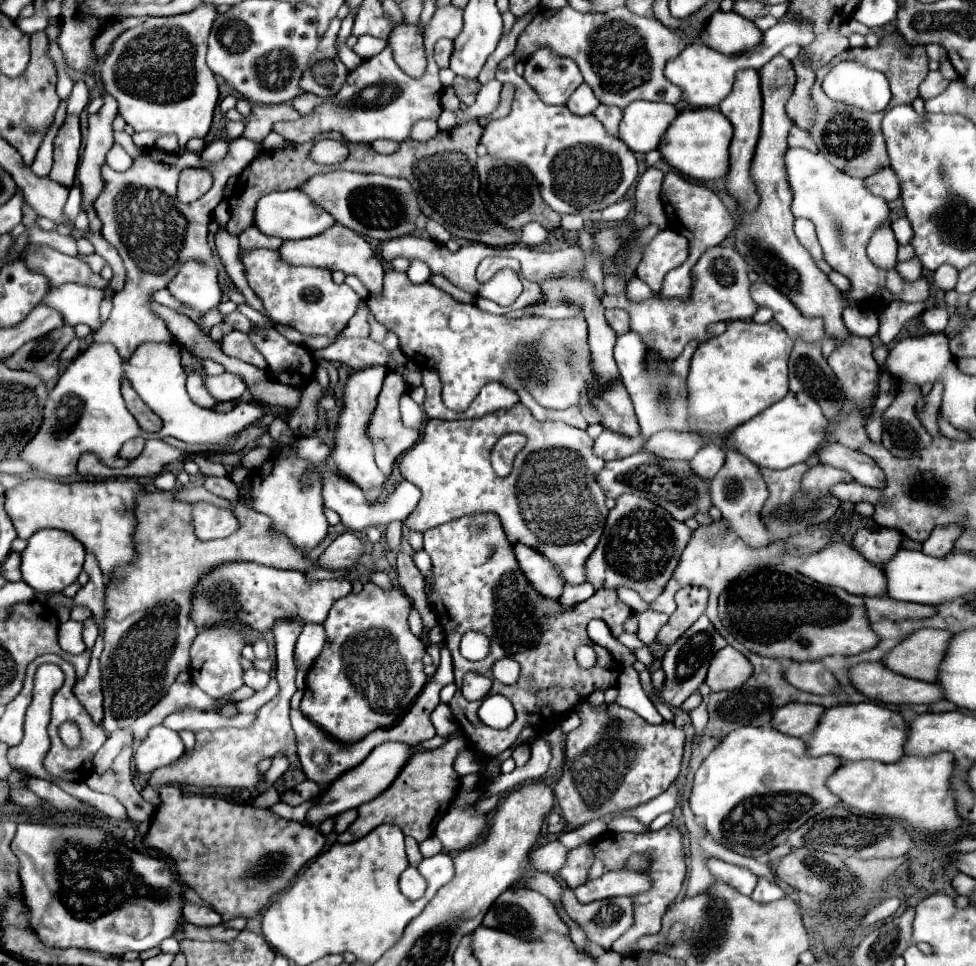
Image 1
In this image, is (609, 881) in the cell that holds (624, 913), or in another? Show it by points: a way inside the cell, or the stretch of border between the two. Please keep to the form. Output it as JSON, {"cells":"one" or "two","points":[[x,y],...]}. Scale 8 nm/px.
{"cells":"two","points":[[573,889],[576,898],[582,904],[589,904],[595,902],[596,900],[608,899],[614,896],[632,897]]}

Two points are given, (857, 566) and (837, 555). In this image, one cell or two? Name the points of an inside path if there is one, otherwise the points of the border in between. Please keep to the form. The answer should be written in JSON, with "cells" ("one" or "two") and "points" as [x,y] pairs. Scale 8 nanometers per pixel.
{"cells":"one","points":[[846,566]]}

